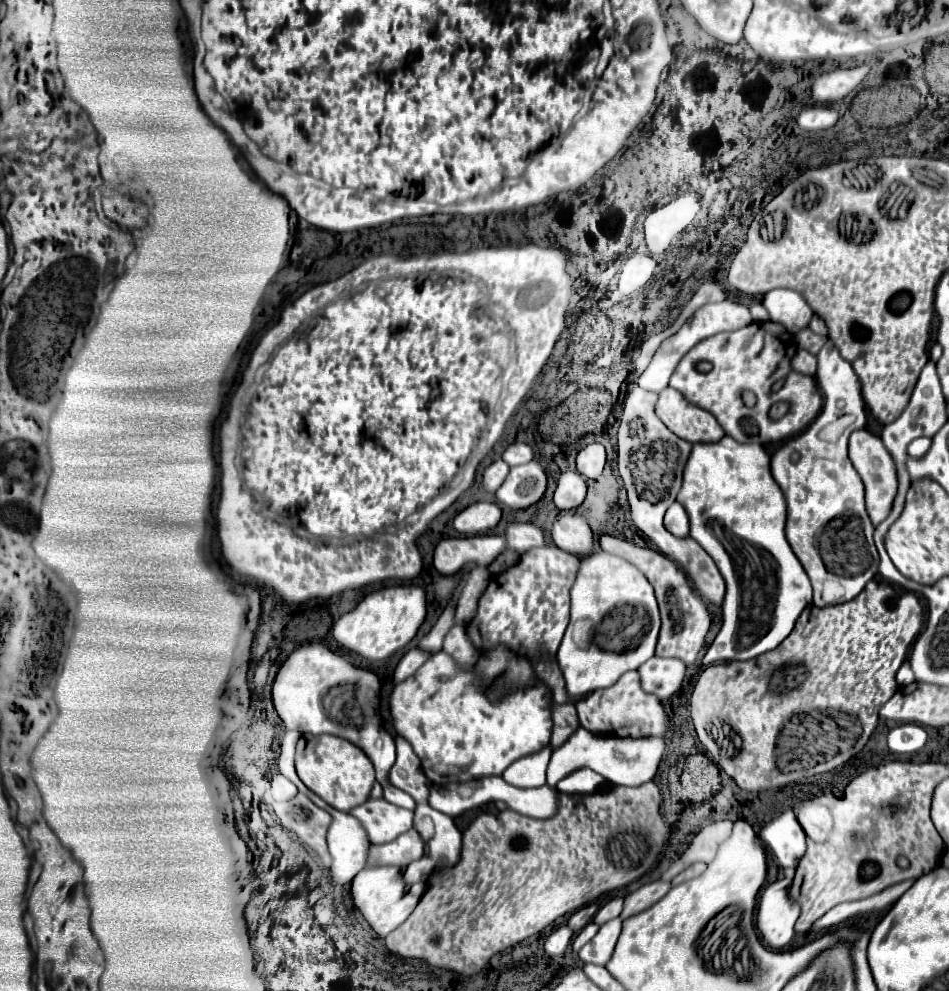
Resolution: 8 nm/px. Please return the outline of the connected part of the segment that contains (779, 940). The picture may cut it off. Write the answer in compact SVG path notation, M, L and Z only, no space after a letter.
M779 879L771 883L761 899L757 913L757 929L763 935L763 941L779 951L793 939L793 927L799 919L799 905L789 897L793 879Z

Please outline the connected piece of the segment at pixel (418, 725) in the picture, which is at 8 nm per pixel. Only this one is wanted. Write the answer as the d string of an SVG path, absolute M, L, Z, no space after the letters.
M439 651L431 655L413 677L399 683L389 699L395 733L407 739L421 759L423 773L437 785L439 777L469 781L483 775L501 775L515 757L535 753L551 739L551 691L541 683L533 689L519 689L497 703L489 703L485 687L475 679L473 669L465 671Z

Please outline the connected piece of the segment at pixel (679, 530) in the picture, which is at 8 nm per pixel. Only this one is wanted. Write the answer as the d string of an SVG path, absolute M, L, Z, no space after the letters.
M673 503L665 513L665 529L675 537L689 537L689 517L679 503Z

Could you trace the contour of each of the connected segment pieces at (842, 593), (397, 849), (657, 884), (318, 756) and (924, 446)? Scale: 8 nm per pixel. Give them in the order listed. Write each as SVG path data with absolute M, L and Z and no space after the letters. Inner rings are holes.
M827 341L819 353L817 363L817 385L825 395L825 409L821 415L797 437L789 439L777 453L771 457L771 473L781 491L785 491L787 499L787 527L785 535L787 541L801 561L805 573L813 585L813 605L815 607L829 607L837 603L851 601L861 593L861 589L875 577L879 555L873 543L873 525L865 511L863 501L863 483L857 471L853 469L847 457L847 439L855 429L865 427L865 399L861 397L861 381L857 379L853 367L843 361L831 341Z
M415 829L403 833L391 843L385 845L371 845L369 847L369 857L383 857L383 865L397 865L405 869L409 863L417 861L423 853L425 845Z
M653 881L653 883L647 883L643 887L639 887L637 891L629 893L625 897L625 907L623 907L623 913L621 913L621 919L627 919L631 915L637 915L645 909L649 909L651 905L655 905L661 897L665 897L671 889L671 883L665 883L665 881Z
M303 735L297 745L295 767L299 779L337 811L349 811L365 803L375 783L371 759L355 743L337 735Z
M929 437L913 439L913 443L909 443L909 447L907 447L907 453L913 455L913 457L923 457L927 453L929 445L931 445L931 439Z

